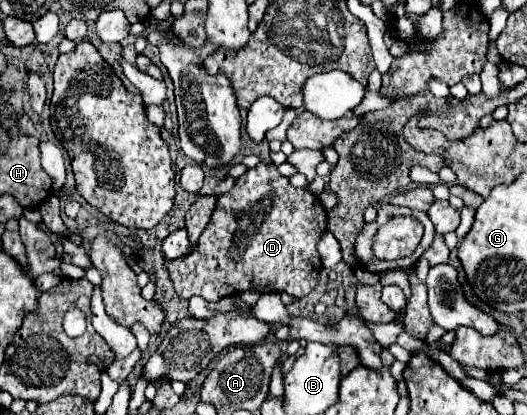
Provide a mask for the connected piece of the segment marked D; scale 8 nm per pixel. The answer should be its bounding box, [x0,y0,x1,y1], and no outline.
[164,163,326,301]

